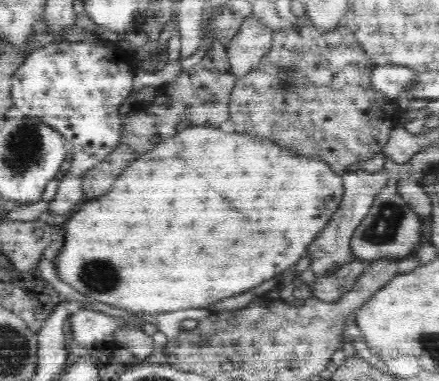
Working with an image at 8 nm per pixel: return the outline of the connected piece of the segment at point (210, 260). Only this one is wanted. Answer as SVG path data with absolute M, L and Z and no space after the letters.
M199 124L189 126L164 141L156 144L153 149L137 158L124 170L114 182L112 189L104 196L86 201L81 209L66 219L65 246L59 251L56 264L60 279L73 289L87 295L92 301L100 301L128 312L150 313L152 311L174 311L186 308L207 308L206 305L226 297L242 293L244 289L256 287L262 281L275 277L284 269L290 268L304 257L310 242L314 240L332 220L339 208L345 192L342 174L330 169L324 159L314 159L316 155L300 155L300 150L294 151L278 145L274 139L260 137L244 131L224 133L220 126Z

